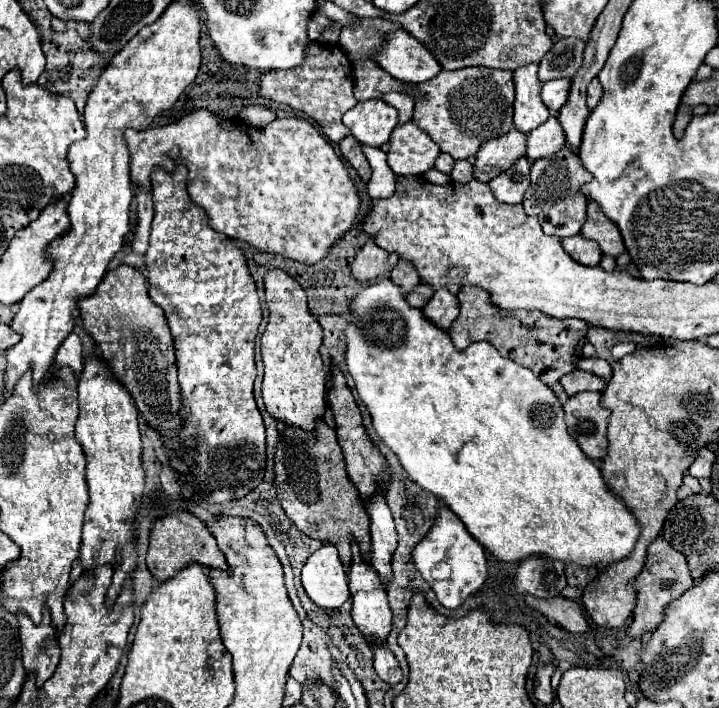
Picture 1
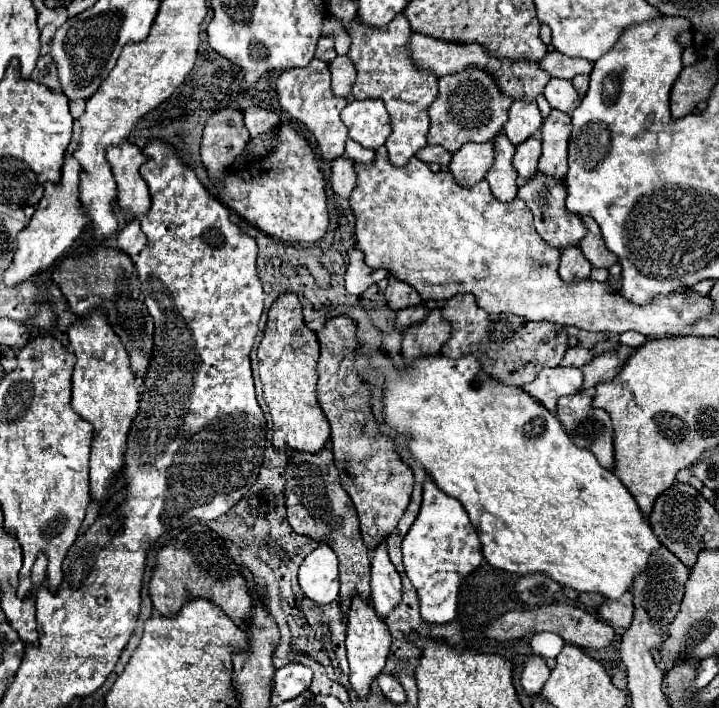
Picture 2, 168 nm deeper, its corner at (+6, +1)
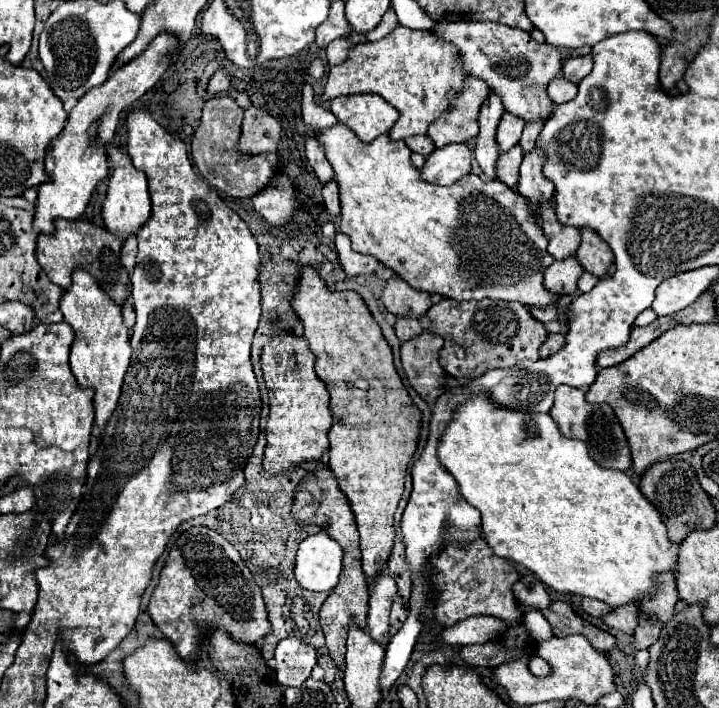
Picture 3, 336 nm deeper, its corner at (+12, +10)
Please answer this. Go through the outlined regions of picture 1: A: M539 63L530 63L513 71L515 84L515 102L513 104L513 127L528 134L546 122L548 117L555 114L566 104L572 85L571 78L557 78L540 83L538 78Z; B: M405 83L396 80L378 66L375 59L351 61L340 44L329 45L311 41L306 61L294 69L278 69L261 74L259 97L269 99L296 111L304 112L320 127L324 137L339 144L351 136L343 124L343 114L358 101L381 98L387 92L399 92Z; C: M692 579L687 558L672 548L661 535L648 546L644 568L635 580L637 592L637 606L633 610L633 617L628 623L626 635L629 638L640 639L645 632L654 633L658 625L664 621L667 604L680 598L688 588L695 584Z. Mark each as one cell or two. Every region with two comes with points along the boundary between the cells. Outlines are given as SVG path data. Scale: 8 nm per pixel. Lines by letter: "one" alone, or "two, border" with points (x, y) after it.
A: two, border (543, 83), (540, 87), (540, 97), (552, 113)
B: two, border (353, 61), (352, 93), (359, 100)
C: one

